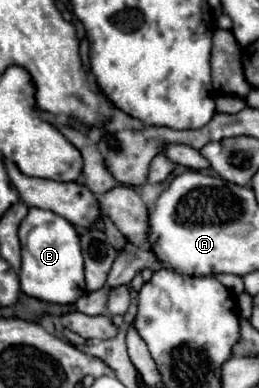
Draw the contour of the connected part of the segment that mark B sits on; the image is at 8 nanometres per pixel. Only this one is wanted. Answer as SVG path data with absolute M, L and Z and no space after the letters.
M29 208L29 214L19 228L21 240L21 290L27 296L55 302L55 304L75 304L85 294L85 276L83 276L83 254L81 240L73 224L55 212Z

